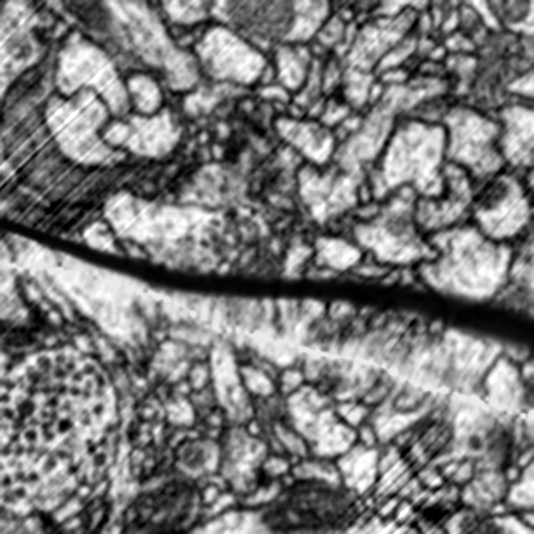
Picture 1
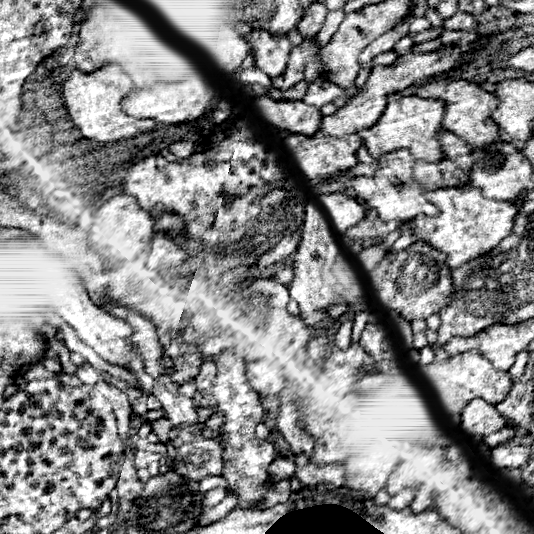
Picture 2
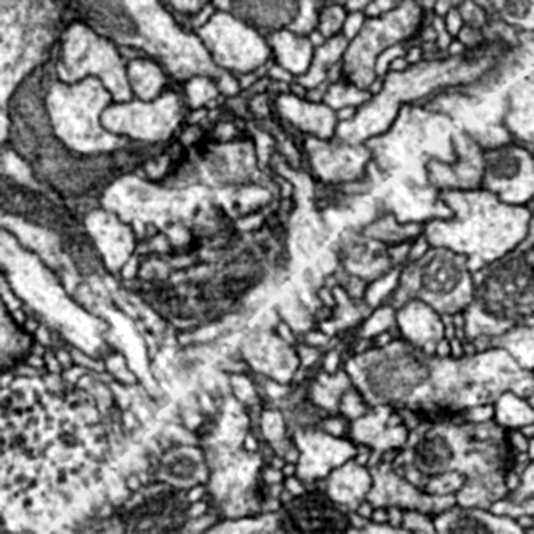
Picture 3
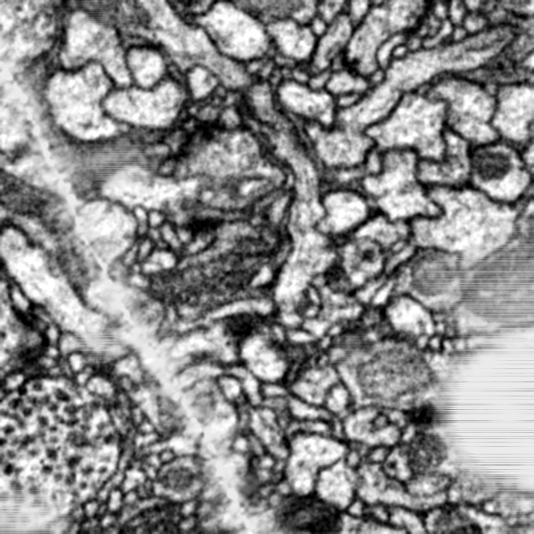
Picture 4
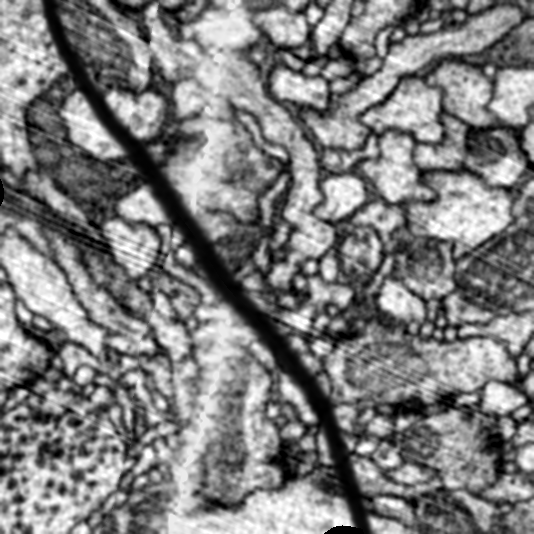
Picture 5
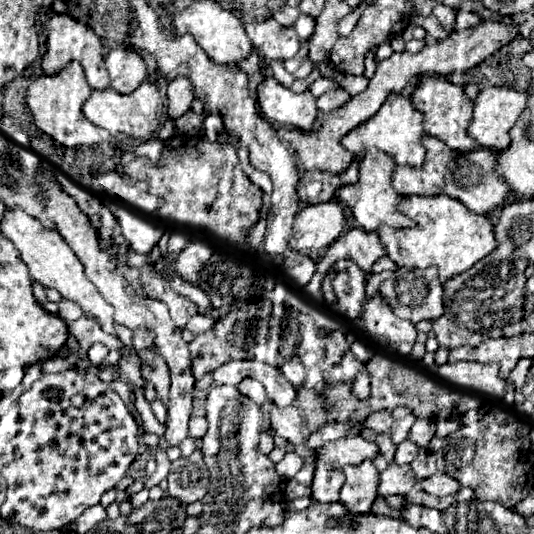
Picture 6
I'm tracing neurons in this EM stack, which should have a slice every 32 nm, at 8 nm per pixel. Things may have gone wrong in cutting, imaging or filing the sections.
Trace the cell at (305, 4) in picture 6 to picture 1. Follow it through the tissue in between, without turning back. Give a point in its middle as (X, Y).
(331, 34)

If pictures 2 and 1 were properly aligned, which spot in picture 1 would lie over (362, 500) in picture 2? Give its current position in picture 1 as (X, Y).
(353, 500)

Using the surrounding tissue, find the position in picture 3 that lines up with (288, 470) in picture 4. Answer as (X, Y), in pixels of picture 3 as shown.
(297, 471)

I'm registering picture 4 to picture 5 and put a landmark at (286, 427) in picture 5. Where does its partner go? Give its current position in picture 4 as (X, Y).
(256, 459)

